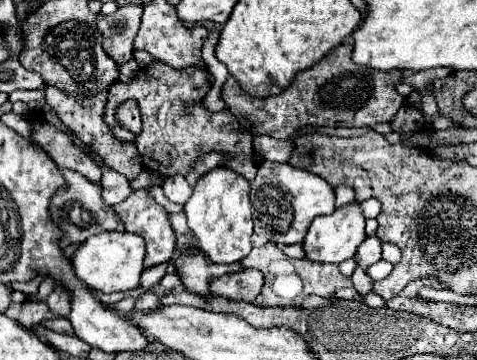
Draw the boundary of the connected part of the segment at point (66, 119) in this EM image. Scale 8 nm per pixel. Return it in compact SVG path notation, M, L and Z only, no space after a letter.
M48 86L46 88L46 104L50 104L56 110L56 114L60 116L60 120L72 132L76 132L76 136L80 136L82 142L86 142L92 150L96 150L100 154L100 158L110 168L124 174L128 180L134 180L142 172L142 158L140 158L136 146L132 142L118 142L118 138L114 138L114 134L110 134L110 126L104 122L106 92L90 96L90 98L72 98L72 96L66 96L64 92L60 92L58 88Z

